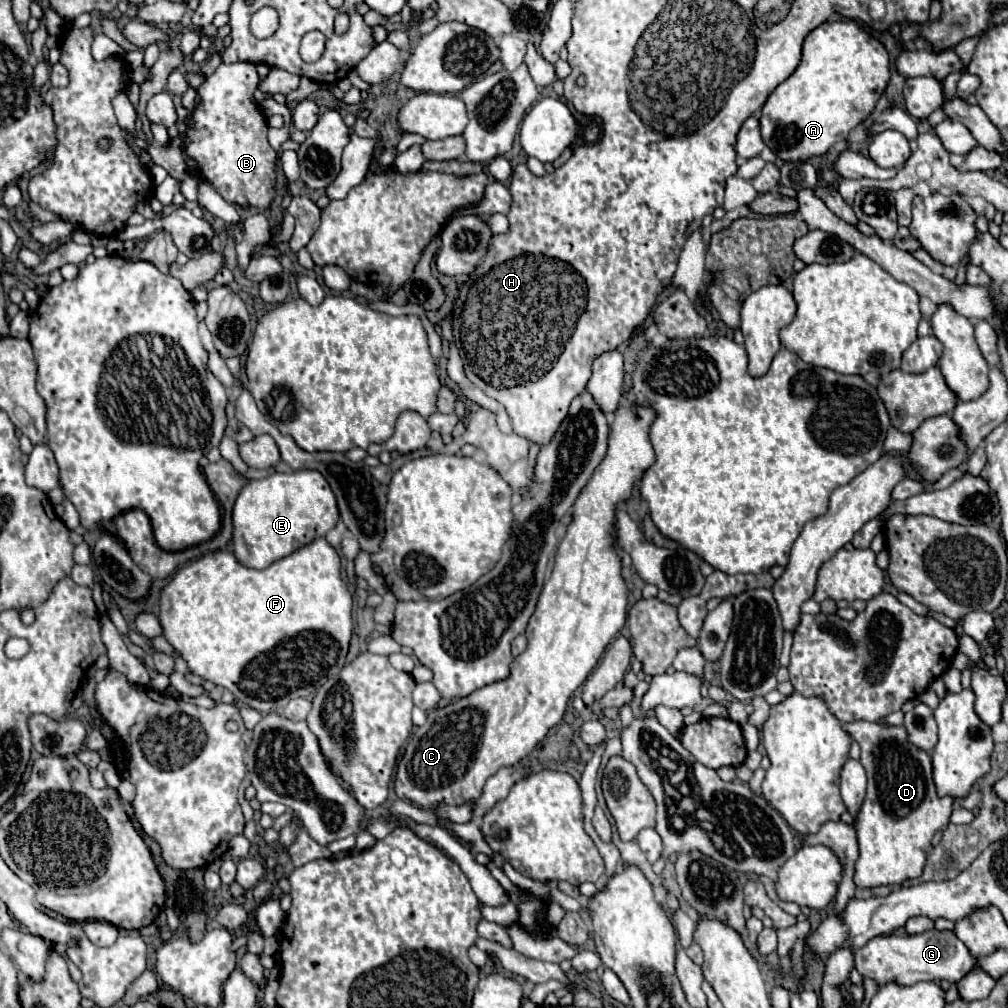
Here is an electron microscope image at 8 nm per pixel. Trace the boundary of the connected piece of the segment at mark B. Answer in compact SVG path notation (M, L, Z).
M235 62L235 64L221 64L205 82L197 88L199 104L195 110L183 118L181 122L187 126L185 132L179 132L177 124L169 126L169 138L181 138L185 142L185 154L189 160L197 164L199 176L207 180L229 204L237 204L241 208L257 208L257 210L269 210L271 202L275 200L275 164L277 164L277 152L271 148L267 140L267 120L263 112L259 110L259 104L253 100L253 92L259 86L259 74L255 64L249 62Z

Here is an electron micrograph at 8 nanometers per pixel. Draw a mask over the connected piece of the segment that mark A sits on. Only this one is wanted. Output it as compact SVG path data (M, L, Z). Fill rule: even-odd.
M853 20L825 22L807 34L803 56L795 72L781 82L761 108L761 138L781 160L807 160L825 154L837 142L847 140L849 132L859 126L875 108L879 96L889 82L889 56L881 42L871 38Z

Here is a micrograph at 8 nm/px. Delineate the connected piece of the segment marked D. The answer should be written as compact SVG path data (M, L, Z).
M849 722L847 732L861 746L861 764L867 772L867 798L857 816L859 860L855 864L857 888L881 884L899 886L907 878L917 878L925 866L925 848L935 832L949 824L953 810L951 796L939 796L933 784L931 758L925 750L911 746L907 728L885 722Z

